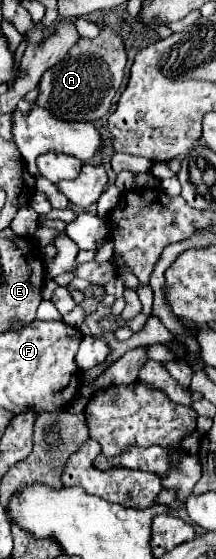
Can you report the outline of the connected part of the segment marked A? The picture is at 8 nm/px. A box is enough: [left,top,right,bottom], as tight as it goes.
[33,25,127,121]

